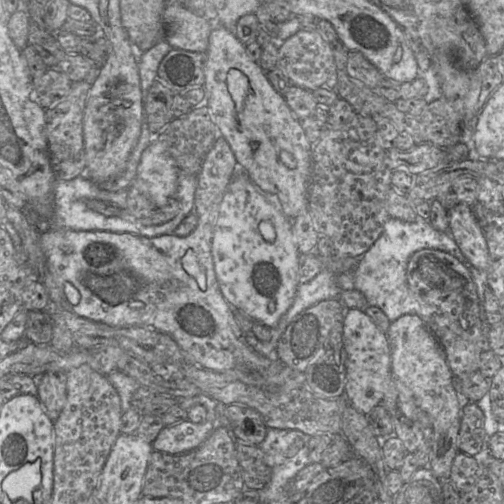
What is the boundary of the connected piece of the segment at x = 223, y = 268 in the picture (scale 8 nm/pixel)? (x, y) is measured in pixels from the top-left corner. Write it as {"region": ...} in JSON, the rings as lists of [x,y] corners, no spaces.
{"region":[[[245,172],[235,175],[221,201],[212,238],[212,257],[216,278],[226,301],[248,314],[254,321],[275,328],[291,307],[298,286],[300,252],[295,240],[293,221],[276,209],[255,188]]]}

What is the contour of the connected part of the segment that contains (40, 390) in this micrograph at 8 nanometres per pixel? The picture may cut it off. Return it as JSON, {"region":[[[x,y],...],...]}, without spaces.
{"region":[[[47,371],[34,376],[37,386],[37,398],[49,418],[54,421],[66,403],[66,373]]]}

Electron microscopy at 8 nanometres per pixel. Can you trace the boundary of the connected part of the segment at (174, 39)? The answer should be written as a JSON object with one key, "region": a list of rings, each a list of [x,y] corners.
{"region":[[[167,2],[163,11],[165,41],[173,49],[205,53],[213,23],[188,8]]]}

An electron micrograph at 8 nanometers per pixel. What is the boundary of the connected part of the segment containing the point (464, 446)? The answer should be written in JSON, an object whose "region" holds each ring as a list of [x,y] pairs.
{"region":[[[470,400],[462,408],[458,435],[458,448],[461,453],[474,457],[487,446],[489,436],[485,431],[485,419],[483,411]]]}

